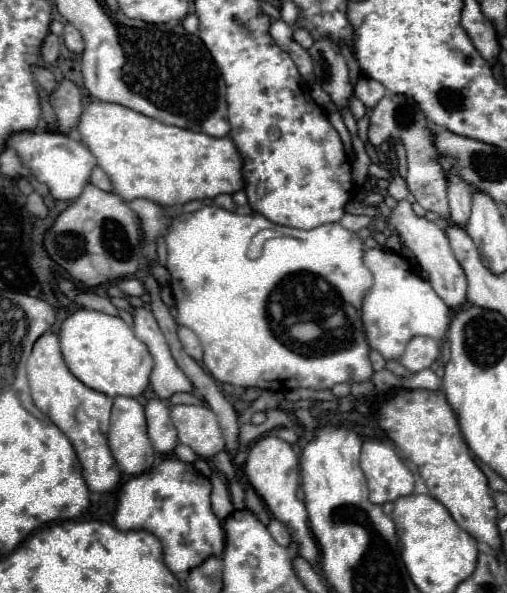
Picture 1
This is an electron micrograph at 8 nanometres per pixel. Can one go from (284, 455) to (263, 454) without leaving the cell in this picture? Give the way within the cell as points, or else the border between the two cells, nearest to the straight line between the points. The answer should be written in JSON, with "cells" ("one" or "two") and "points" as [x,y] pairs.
{"cells":"one","points":[[276,463]]}

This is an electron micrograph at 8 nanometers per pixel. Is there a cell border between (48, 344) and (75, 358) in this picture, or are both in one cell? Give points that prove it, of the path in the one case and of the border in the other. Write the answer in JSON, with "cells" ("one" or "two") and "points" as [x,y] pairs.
{"cells":"two","points":[[54,332],[58,336],[60,354],[62,354],[62,360],[66,363],[68,370],[88,388],[113,398]]}

